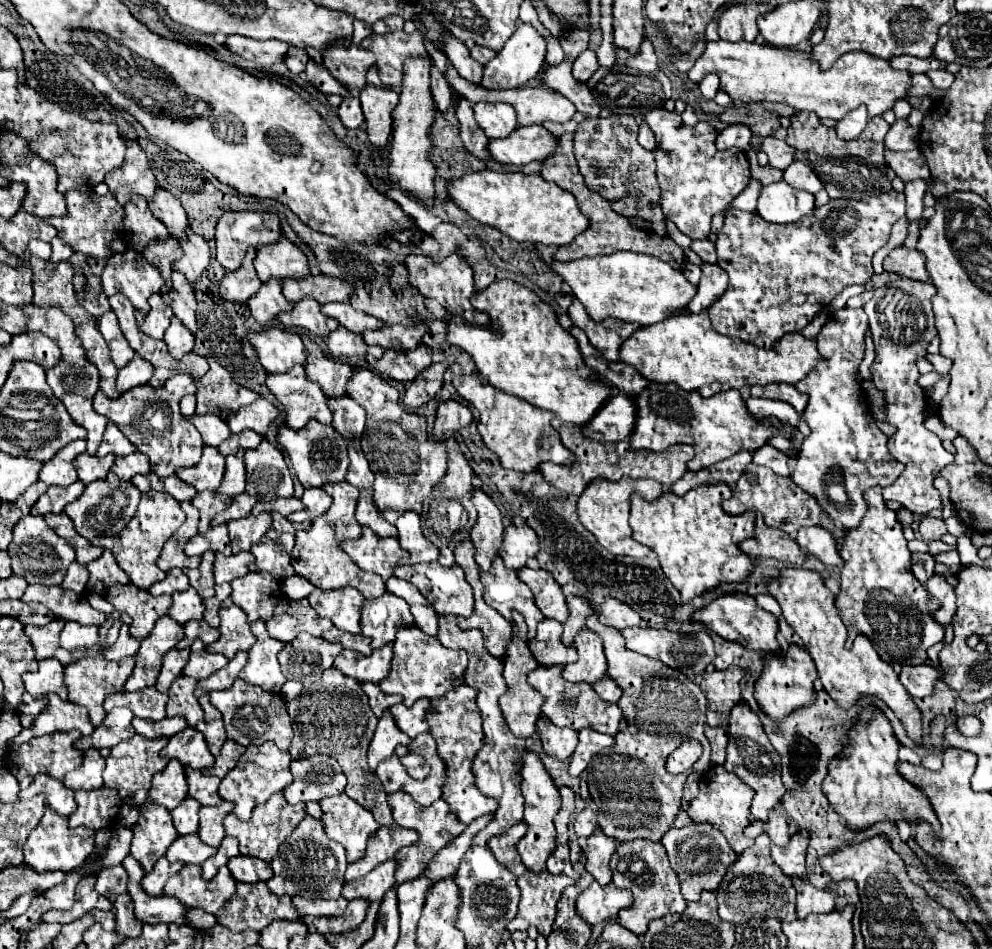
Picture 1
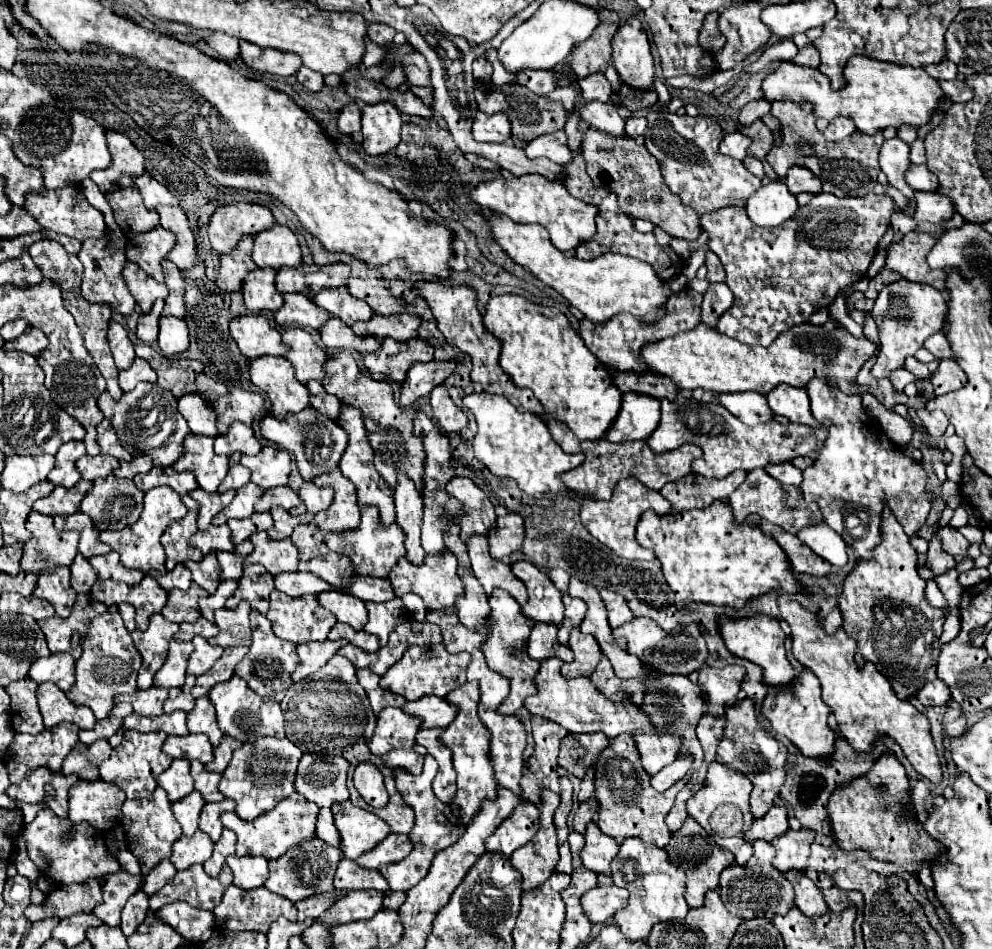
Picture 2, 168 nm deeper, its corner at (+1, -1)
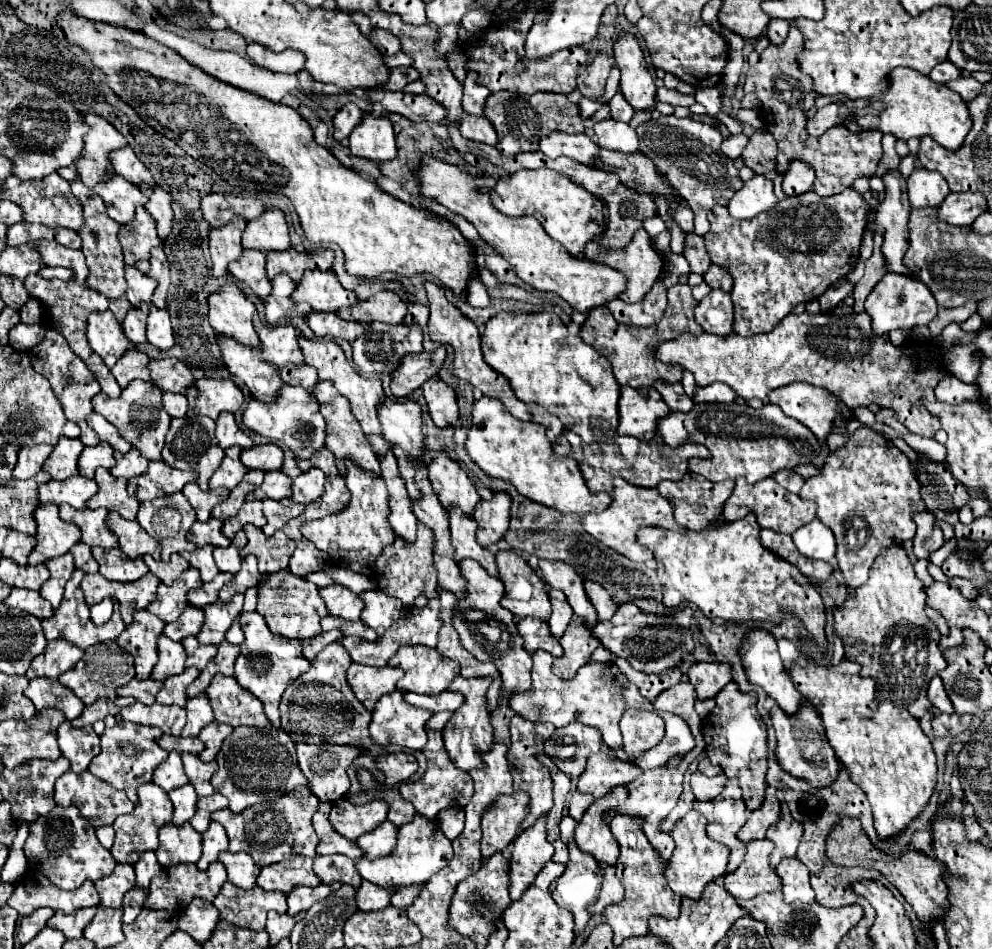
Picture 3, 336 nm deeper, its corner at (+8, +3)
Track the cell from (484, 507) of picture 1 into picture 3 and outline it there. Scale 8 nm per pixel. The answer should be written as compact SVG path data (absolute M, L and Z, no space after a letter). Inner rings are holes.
M439 453L427 467L429 481L443 507L457 507L465 515L473 515L477 501L481 501L477 487L467 473L447 453Z

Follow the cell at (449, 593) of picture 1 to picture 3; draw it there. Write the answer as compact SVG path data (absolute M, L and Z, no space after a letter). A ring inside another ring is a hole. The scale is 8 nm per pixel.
M417 523L417 539L407 543L403 539L395 539L393 545L385 547L385 551L377 557L377 583L379 589L391 597L403 601L403 605L411 607L417 595L425 595L429 599L439 597L439 583L437 583L437 569L433 567L433 531L423 523Z

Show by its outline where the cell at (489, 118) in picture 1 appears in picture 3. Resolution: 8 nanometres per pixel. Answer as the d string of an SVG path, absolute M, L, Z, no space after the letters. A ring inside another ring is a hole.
M463 115L461 119L461 135L471 141L481 141L495 145L497 143L497 131L493 131L493 125L485 117L473 117L473 115Z

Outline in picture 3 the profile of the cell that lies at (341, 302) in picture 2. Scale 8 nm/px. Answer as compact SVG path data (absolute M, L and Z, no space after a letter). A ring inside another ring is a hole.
M305 271L293 291L293 301L305 301L313 311L335 313L339 307L353 307L359 299L353 291L341 287L333 271Z

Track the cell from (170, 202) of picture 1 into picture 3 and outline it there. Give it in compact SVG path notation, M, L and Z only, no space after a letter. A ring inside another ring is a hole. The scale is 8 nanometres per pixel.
M125 147L125 149L117 149L109 155L111 163L113 163L113 169L117 175L129 179L133 185L141 187L141 185L149 185L149 187L155 187L155 181L153 181L153 175L147 171L147 167L135 157L133 149L131 147Z

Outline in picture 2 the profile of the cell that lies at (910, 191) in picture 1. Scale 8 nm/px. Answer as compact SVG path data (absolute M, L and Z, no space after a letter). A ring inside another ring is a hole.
M916 193L916 223L934 223L940 225L942 221L952 219L956 207L950 197L940 193Z

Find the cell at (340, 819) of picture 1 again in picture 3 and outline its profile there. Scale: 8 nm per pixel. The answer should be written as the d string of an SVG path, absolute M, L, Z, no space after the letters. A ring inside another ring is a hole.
M337 799L331 807L329 821L339 835L355 841L359 835L379 827L387 819L387 809L389 807L385 801L353 805L347 799Z

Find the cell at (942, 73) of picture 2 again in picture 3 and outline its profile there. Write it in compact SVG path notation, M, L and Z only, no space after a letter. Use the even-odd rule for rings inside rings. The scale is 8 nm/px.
M945 61L945 63L939 63L937 67L933 67L933 71L929 73L929 77L935 83L947 83L947 81L959 77L959 69L951 61Z

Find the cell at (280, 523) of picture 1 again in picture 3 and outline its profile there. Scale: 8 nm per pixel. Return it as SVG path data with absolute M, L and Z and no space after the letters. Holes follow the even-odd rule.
M265 499L263 501L263 513L267 517L267 525L263 527L263 533L265 535L273 535L277 529L283 529L283 525L297 517L301 513L301 507L283 507L279 501L271 501L271 499Z

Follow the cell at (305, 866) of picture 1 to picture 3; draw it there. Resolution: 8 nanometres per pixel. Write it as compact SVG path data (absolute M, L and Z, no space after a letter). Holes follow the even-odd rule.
M293 855L293 859L273 863L273 867L263 867L257 885L265 891L281 891L291 893L299 885L317 887L321 881L317 879L317 873L313 871L313 857Z

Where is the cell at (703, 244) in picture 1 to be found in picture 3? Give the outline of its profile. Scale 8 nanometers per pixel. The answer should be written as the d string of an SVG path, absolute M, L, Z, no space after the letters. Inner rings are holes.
M711 265L709 271L703 275L703 279L705 279L705 283L707 283L709 287L713 287L713 289L731 291L731 287L733 287L731 275L729 275L723 267L719 267L719 265Z

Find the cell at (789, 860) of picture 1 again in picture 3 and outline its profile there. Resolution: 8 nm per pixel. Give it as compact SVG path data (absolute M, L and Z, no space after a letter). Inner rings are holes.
M779 819L773 827L769 827L767 839L771 839L775 843L775 849L769 857L771 867L777 867L777 863L785 857L795 857L801 837L803 837L803 825L793 819L791 821Z

